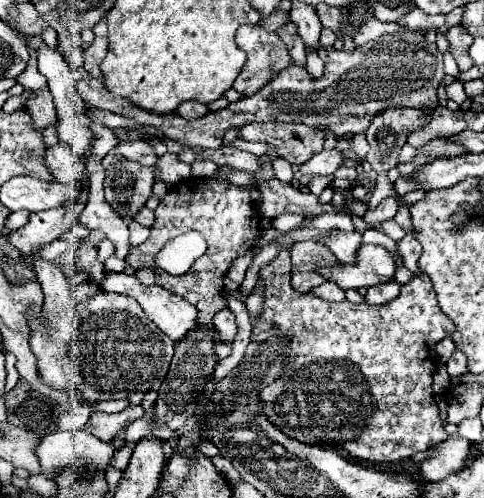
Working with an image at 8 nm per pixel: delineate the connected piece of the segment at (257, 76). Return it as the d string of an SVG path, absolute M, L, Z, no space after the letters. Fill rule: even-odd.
M242 25L236 31L236 43L242 51L246 51L246 63L234 81L234 89L242 95L256 93L290 61L280 37L260 29L258 25Z

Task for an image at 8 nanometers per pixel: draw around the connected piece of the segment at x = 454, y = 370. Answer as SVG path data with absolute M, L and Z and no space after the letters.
M457 347L455 348L454 355L448 361L448 373L450 375L462 375L462 373L466 373L466 369L464 369L464 357L462 357L462 353L458 351Z

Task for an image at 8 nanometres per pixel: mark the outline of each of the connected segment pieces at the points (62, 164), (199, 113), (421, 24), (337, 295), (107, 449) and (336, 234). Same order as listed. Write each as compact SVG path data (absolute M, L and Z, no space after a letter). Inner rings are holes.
M58 143L52 149L46 149L44 161L52 169L52 173L56 175L56 181L60 181L60 183L76 185L76 183L80 183L84 179L82 159L74 157L72 151L62 143Z
M186 101L176 109L176 113L182 115L184 119L198 119L198 117L204 117L208 113L208 107L198 103L198 101Z
M412 9L408 11L406 15L402 15L398 21L398 25L406 27L406 29L422 29L422 31L428 31L428 29L438 29L444 25L444 15L426 15L422 9Z
M326 281L324 285L320 285L320 287L314 287L314 293L318 295L318 297L322 297L322 299L326 299L326 301L344 301L346 297L344 297L344 291L336 285L336 283L332 283L332 281Z
M56 431L40 441L36 455L40 455L44 475L48 479L54 479L54 471L70 467L72 463L106 469L114 455L114 447L110 447L110 443L94 439L94 435L88 431Z
M332 231L330 235L322 237L326 247L336 255L340 263L356 263L356 253L362 245L362 233L360 231Z

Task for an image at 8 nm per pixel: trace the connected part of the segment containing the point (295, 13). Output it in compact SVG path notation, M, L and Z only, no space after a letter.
M292 1L290 21L294 21L298 25L298 33L300 33L300 37L304 39L304 43L308 47L316 47L318 45L322 23L318 21L316 9L312 5L306 5L306 3L300 3L300 1Z

